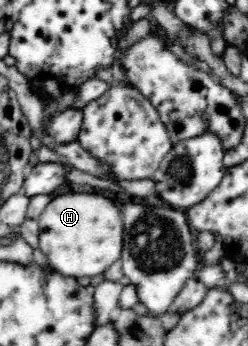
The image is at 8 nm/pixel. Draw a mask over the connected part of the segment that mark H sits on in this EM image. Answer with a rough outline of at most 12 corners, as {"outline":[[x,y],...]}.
{"outline":[[55,193],[39,248],[61,275],[91,278],[122,254],[114,200]]}

